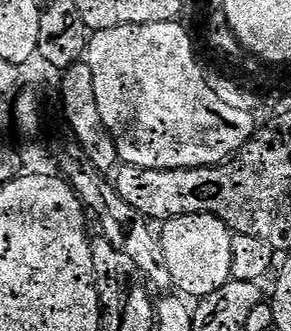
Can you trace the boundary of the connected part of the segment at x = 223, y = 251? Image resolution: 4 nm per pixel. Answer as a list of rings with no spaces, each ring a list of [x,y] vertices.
[[[182,215],[159,226],[158,236],[162,243],[162,255],[166,255],[166,271],[170,271],[173,286],[188,297],[199,299],[214,295],[218,287],[232,280],[230,271],[230,247],[232,230],[214,215]]]

